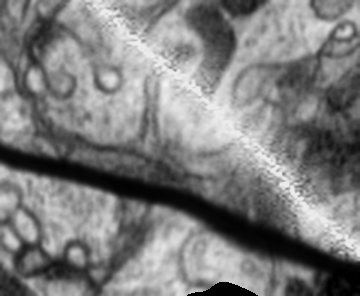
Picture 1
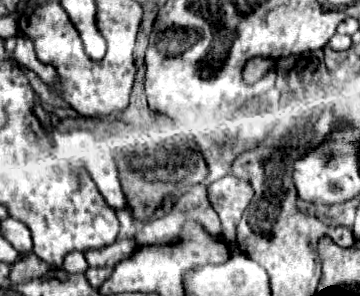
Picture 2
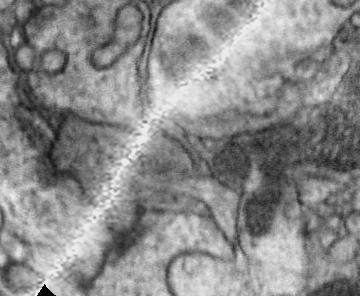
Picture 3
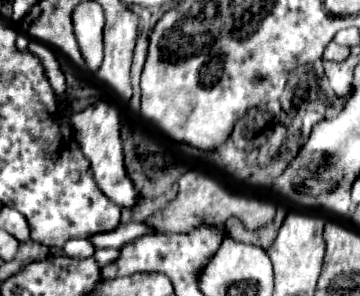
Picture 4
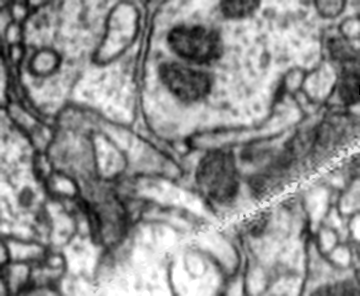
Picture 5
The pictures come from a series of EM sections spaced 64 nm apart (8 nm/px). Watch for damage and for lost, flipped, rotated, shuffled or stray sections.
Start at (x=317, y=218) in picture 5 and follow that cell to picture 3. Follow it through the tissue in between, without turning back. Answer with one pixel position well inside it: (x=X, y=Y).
(x=312, y=190)

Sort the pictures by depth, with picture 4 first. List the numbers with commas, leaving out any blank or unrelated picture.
4, 2, 1, 3, 5

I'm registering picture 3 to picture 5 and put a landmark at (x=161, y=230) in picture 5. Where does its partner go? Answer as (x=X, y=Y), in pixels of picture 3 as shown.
(x=171, y=218)

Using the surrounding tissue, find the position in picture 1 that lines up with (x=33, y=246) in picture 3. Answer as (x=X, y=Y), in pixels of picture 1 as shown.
(x=49, y=228)

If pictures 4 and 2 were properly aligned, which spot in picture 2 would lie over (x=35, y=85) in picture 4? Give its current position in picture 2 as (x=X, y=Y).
(x=20, y=99)

